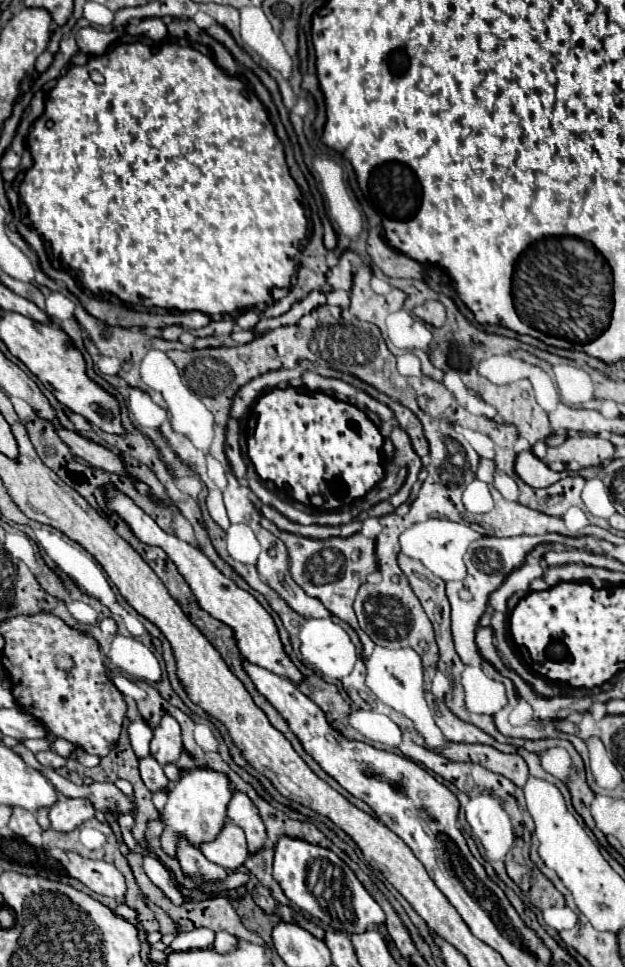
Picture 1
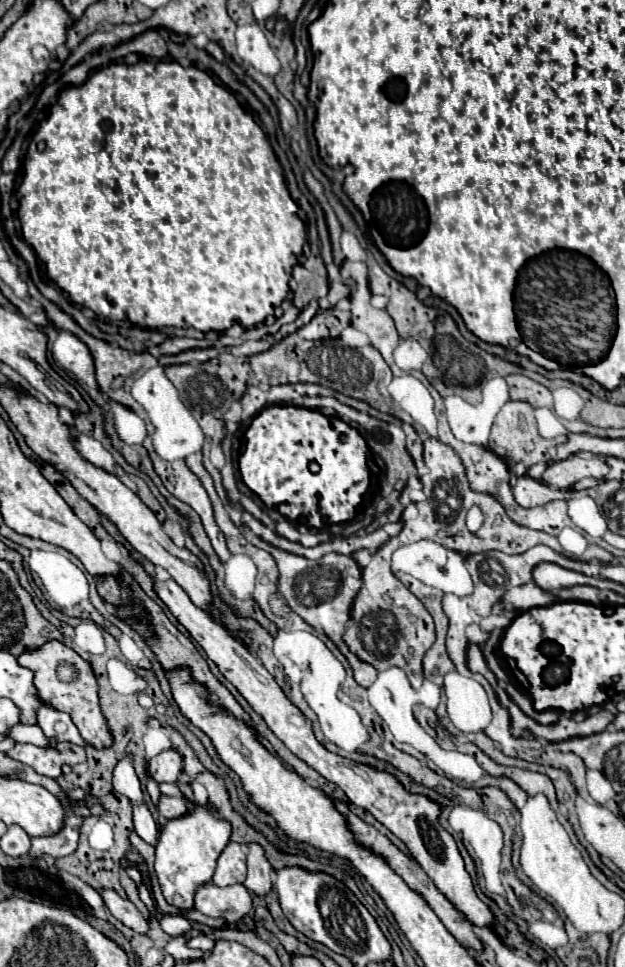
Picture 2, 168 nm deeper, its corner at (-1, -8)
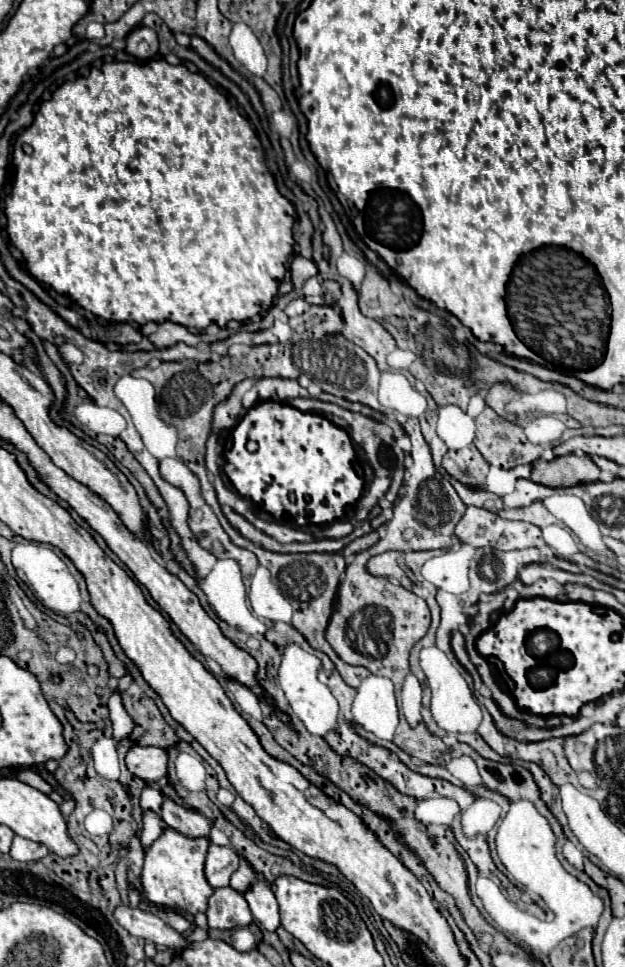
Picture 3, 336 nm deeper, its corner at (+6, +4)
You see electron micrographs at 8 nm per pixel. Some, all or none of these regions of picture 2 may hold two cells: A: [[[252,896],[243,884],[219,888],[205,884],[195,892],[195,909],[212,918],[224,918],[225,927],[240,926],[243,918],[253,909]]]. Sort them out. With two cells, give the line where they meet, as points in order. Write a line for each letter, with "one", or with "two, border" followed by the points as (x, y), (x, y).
A: one

